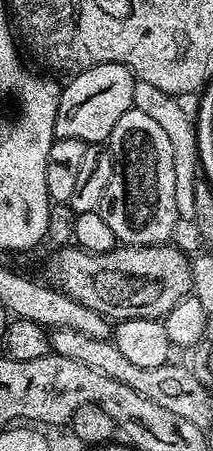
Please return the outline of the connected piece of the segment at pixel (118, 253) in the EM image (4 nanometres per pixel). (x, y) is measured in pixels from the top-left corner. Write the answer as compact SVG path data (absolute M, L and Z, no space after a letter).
M173 243L133 248L117 246L108 252L63 248L51 260L50 283L69 298L89 306L112 321L129 318L162 320L186 296L192 295L191 260Z

